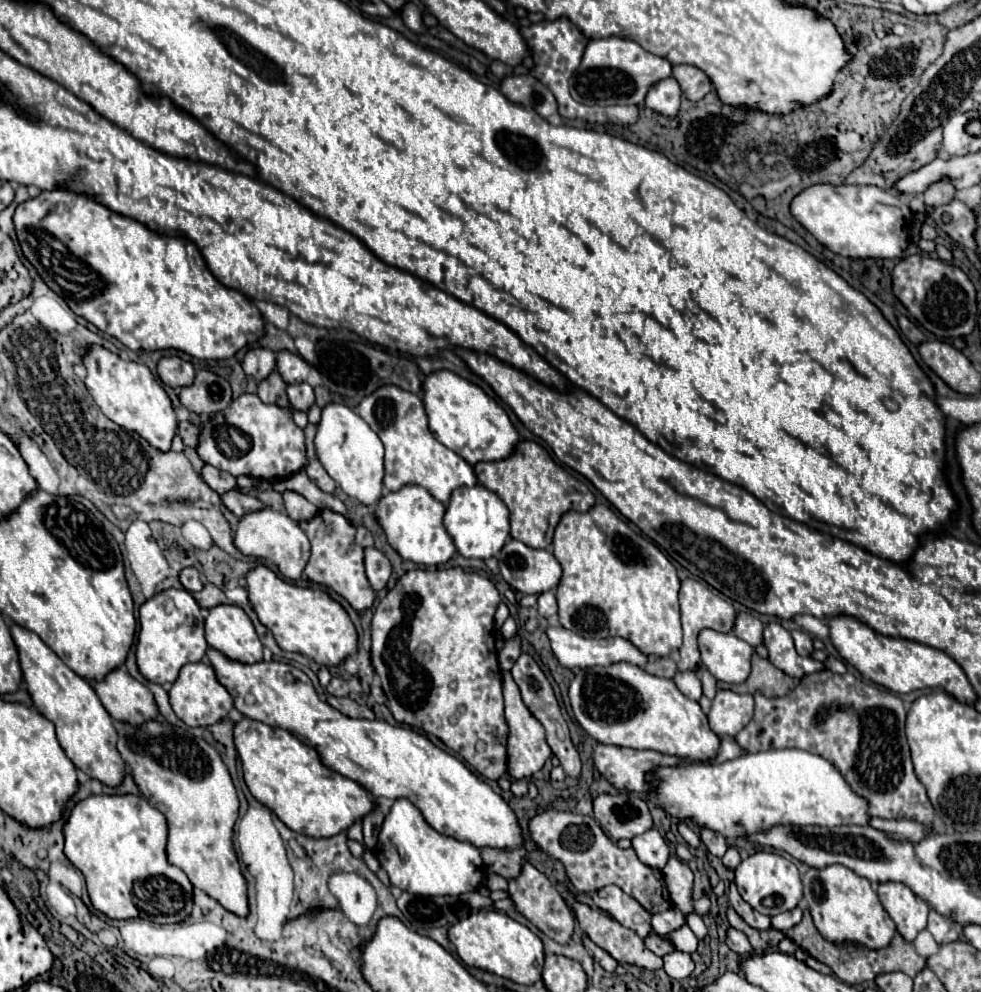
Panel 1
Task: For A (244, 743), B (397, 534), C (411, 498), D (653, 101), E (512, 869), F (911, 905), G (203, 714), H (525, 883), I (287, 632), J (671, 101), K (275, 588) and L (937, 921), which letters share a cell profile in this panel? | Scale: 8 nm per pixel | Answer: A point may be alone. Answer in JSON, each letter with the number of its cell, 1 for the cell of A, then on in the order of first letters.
{"A":1,"B":2,"C":2,"D":3,"E":4,"F":5,"G":6,"H":7,"I":8,"J":3,"K":8,"L":9}

